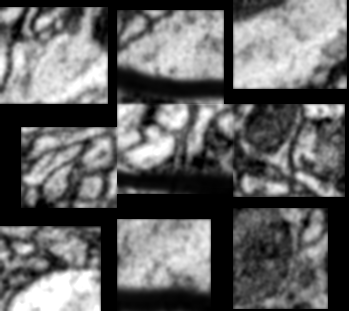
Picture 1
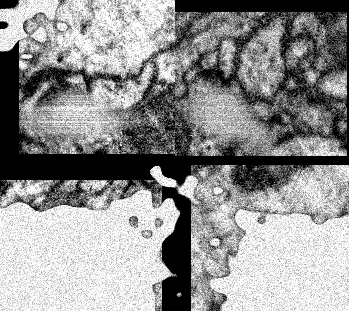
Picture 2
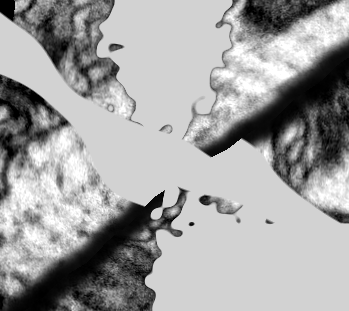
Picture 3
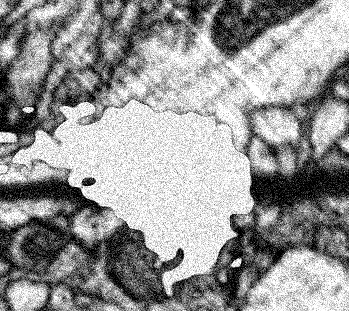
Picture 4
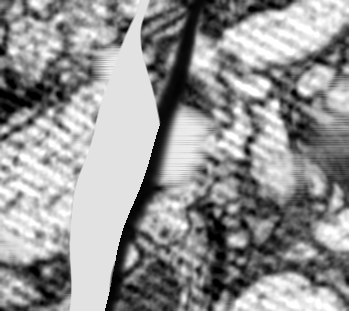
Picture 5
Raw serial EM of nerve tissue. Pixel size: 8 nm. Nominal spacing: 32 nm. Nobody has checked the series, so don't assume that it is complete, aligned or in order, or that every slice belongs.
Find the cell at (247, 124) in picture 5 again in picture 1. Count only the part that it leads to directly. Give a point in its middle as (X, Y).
(159, 145)

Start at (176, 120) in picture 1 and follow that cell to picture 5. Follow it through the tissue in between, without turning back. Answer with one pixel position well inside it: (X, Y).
(255, 88)

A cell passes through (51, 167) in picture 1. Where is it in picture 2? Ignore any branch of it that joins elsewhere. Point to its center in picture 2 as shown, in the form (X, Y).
(23, 191)

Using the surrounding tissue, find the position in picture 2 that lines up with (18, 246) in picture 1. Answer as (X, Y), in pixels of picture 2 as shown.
(262, 111)

